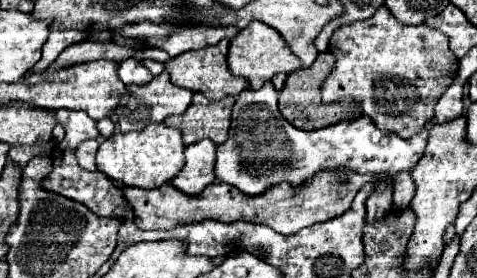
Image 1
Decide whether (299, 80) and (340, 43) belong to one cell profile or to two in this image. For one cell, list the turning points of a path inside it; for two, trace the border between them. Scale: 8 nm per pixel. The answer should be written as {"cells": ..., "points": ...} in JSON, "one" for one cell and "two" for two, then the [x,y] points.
{"cells":"two","points":[[328,50],[336,58],[336,64],[333,71],[322,83],[321,96],[324,103],[337,102]]}

